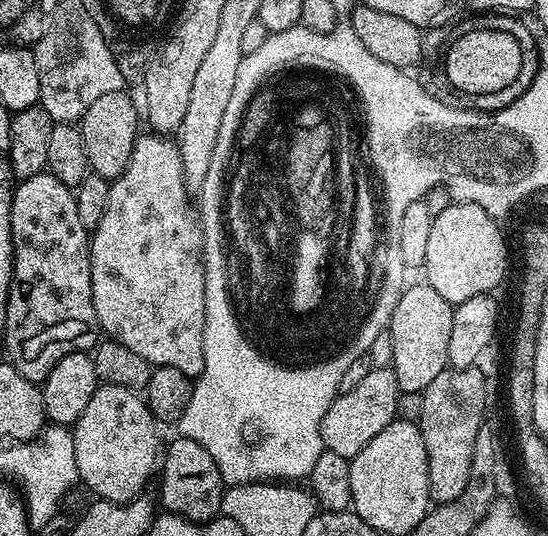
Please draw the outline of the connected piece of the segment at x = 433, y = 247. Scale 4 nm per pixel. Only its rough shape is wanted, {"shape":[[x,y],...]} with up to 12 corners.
{"shape":[[449,203],[422,272],[453,306],[492,294],[508,248],[497,217]]}

